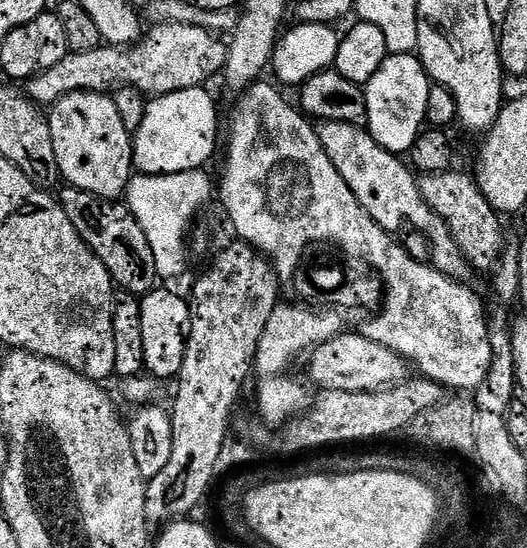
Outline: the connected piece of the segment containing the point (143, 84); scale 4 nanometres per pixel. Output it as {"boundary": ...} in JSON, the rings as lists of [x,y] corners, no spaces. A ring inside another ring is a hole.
{"boundary":[[[185,20],[181,24],[167,22],[155,26],[150,34],[148,31],[140,41],[128,48],[105,44],[101,49],[91,52],[70,52],[53,68],[47,68],[41,74],[28,79],[28,97],[37,104],[52,104],[59,101],[64,94],[113,92],[118,88],[139,90],[146,96],[160,96],[205,86],[208,78],[213,78],[216,74],[218,77],[224,71],[229,48],[211,31],[204,30],[201,26],[190,26]]]}

